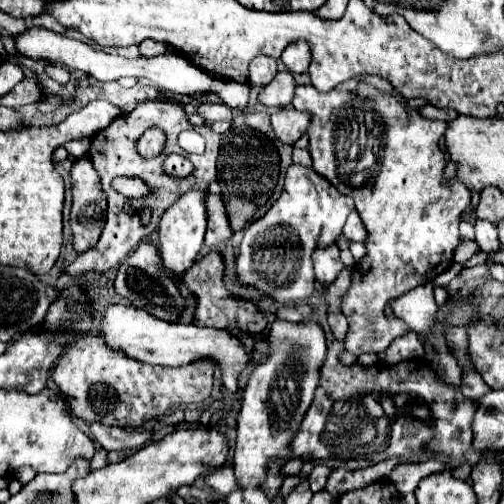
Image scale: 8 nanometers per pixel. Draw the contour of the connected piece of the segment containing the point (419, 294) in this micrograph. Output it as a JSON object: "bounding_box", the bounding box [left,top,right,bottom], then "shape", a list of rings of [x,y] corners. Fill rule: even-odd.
{"bounding_box":[389,283,437,333],"shape":[[[423,283],[405,295],[391,299],[389,307],[393,315],[407,323],[407,327],[415,333],[421,333],[425,329],[431,329],[435,325],[437,315],[437,303],[433,299],[433,283]]]}

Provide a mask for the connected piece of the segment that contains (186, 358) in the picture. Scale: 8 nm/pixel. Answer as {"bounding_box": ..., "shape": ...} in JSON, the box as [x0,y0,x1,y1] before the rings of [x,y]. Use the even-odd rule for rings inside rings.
{"bounding_box":[99,305,249,393],"shape":[[[109,305],[103,311],[99,337],[105,341],[105,345],[111,351],[121,351],[129,359],[149,363],[149,365],[179,367],[203,357],[211,357],[223,369],[223,385],[231,393],[237,391],[239,375],[245,371],[249,363],[249,355],[245,353],[241,341],[231,331],[183,325],[183,323],[167,323],[167,321],[155,319],[145,309],[137,309],[133,305]]]}

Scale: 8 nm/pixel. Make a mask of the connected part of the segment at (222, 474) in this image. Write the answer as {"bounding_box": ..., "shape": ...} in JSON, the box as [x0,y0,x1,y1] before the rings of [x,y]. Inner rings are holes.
{"bounding_box":[205,465,239,495],"shape":[[[231,465],[219,467],[213,473],[209,473],[205,477],[205,483],[207,483],[207,487],[211,487],[219,495],[227,495],[227,493],[239,489],[239,483],[235,479],[235,473],[233,473],[233,467]]]}

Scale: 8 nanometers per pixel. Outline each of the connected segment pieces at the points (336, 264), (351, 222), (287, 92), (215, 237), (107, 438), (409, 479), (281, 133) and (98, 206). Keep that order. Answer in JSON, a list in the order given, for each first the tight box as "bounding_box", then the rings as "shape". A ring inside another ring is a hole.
[{"bounding_box":[313,243,343,285],"shape":[[[331,243],[327,247],[315,249],[313,251],[313,265],[315,265],[317,281],[321,281],[323,285],[331,283],[339,275],[339,271],[343,269],[343,263],[339,259],[337,243]]]},{"bounding_box":[343,211,367,241],"shape":[[[351,211],[351,215],[347,217],[347,223],[343,227],[343,235],[349,241],[365,241],[367,239],[367,231],[363,229],[363,223],[355,211]]]},{"bounding_box":[259,71,297,107],"shape":[[[279,71],[275,75],[275,79],[261,89],[259,101],[267,107],[287,107],[293,99],[295,87],[297,87],[297,83],[293,79],[293,73],[291,71]]]},{"bounding_box":[205,193,231,249],"shape":[[[207,193],[205,195],[205,209],[207,209],[205,245],[207,245],[207,249],[213,249],[231,237],[231,229],[229,229],[229,221],[225,215],[225,205],[219,195]]]},{"bounding_box":[89,423,151,451],"shape":[[[89,423],[91,437],[101,443],[105,451],[133,451],[141,449],[149,439],[151,431],[135,431],[135,429],[121,429],[103,423]]]},{"bounding_box":[389,461,443,495],"shape":[[[423,461],[423,463],[417,463],[417,465],[399,465],[391,471],[389,475],[389,481],[393,481],[395,489],[401,493],[401,495],[407,495],[411,491],[417,489],[417,483],[419,479],[431,475],[431,473],[437,473],[441,471],[443,465],[439,465],[437,461]]]},{"bounding_box":[271,109,309,145],"shape":[[[281,109],[271,115],[271,125],[281,143],[293,145],[307,131],[309,117],[297,109]]]},{"bounding_box":[71,157,107,253],"shape":[[[81,157],[73,163],[71,169],[71,185],[73,185],[73,209],[71,209],[71,231],[73,231],[73,249],[77,253],[83,253],[91,247],[95,247],[95,243],[101,237],[101,231],[105,227],[105,219],[107,219],[107,199],[105,193],[101,189],[101,181],[99,175],[95,171],[95,167],[91,165],[89,157]]]}]

